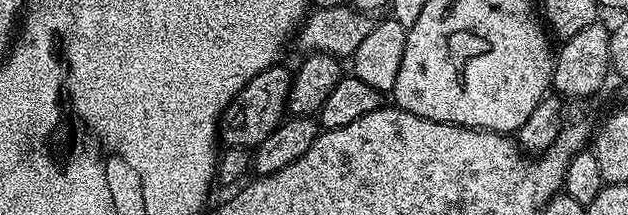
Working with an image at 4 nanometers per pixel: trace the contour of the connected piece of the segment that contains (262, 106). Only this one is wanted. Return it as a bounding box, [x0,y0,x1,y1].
[219,66,293,150]

